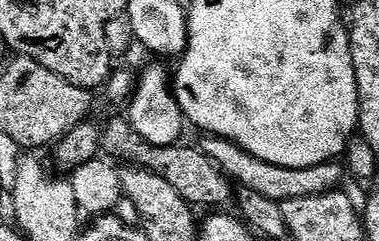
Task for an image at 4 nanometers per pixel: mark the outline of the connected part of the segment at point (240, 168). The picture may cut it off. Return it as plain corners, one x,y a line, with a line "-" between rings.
206,136
199,148
219,169
241,187
253,190
263,197
273,201
283,202
287,199
306,198
336,190
342,179
345,179
344,164
332,161
327,164
317,164
307,168
285,168
277,164
267,163
250,155
245,149
238,147
233,141
223,137

